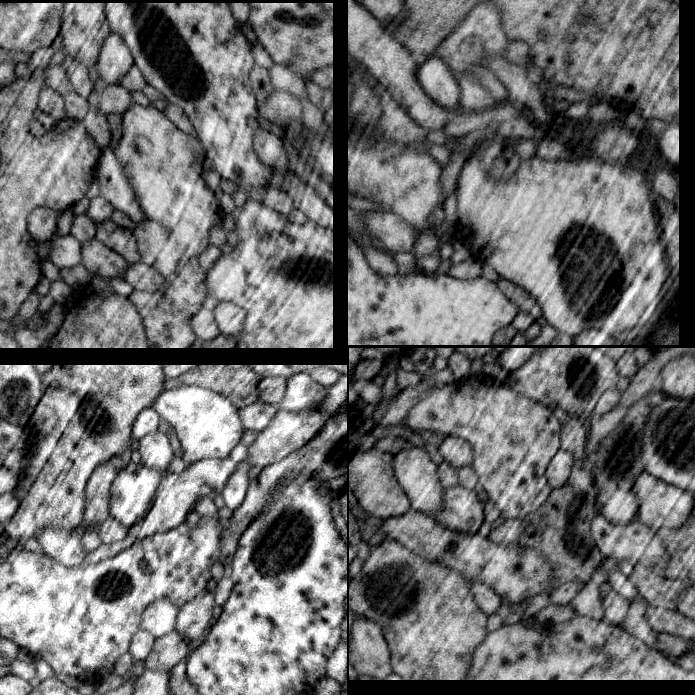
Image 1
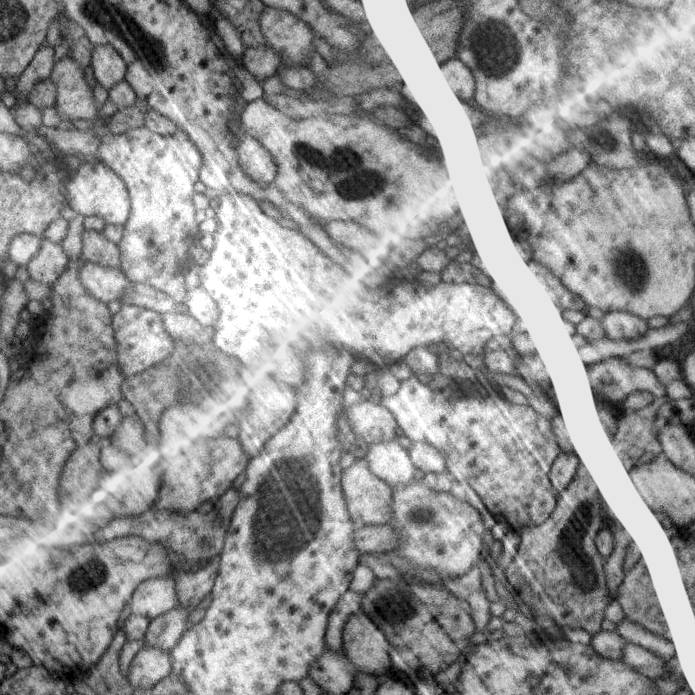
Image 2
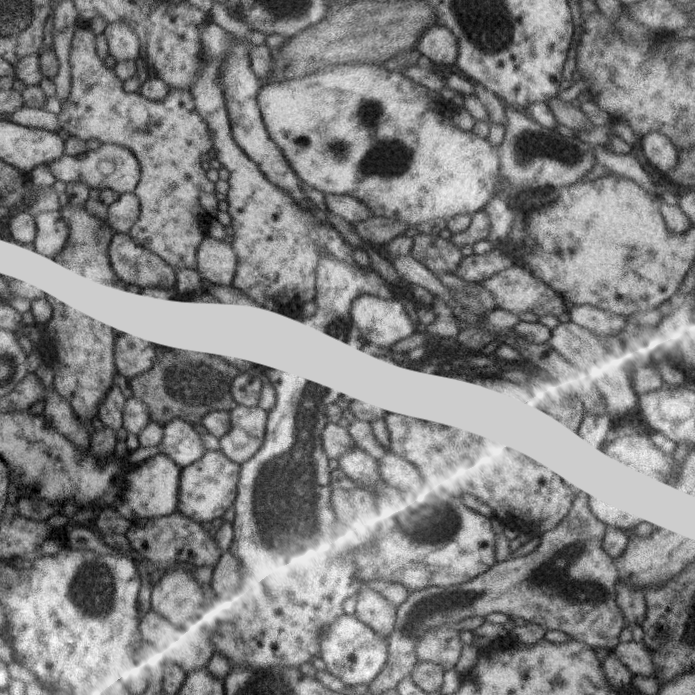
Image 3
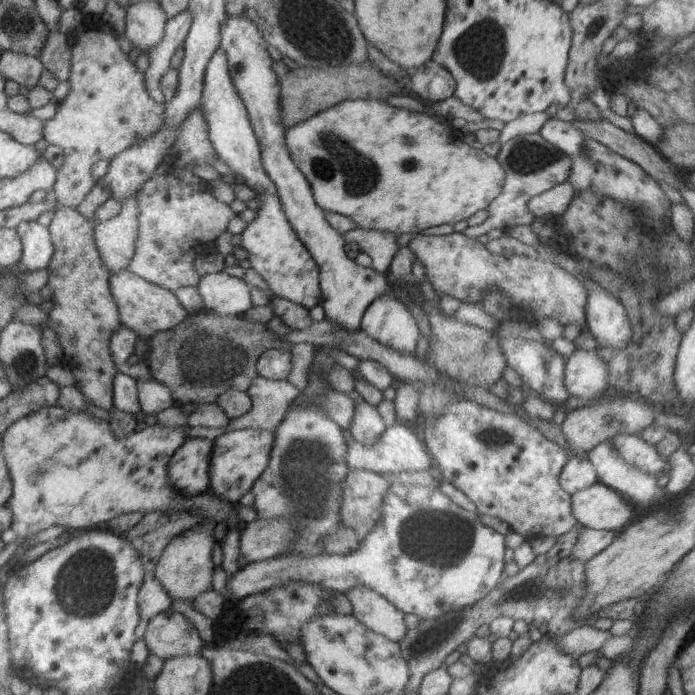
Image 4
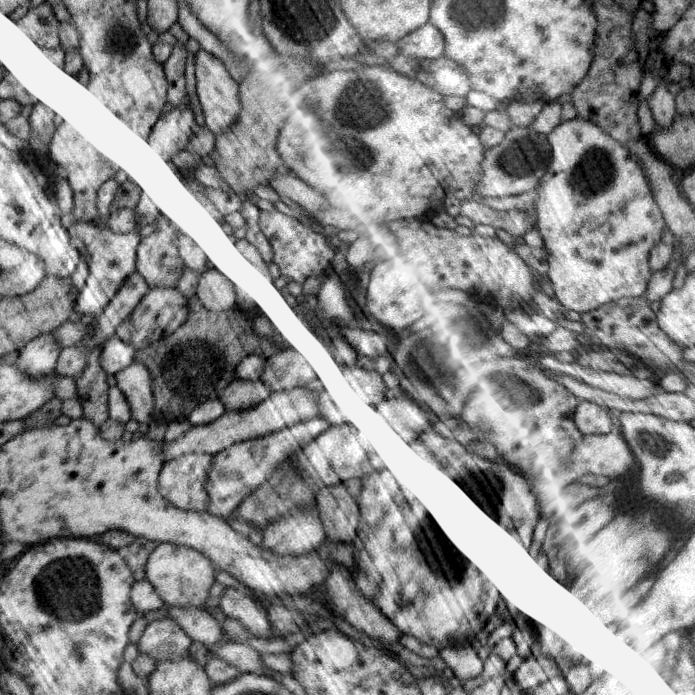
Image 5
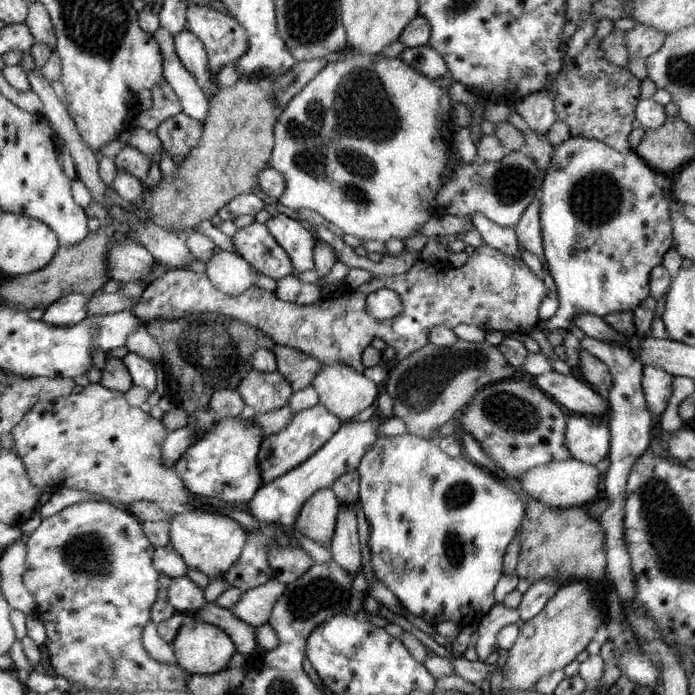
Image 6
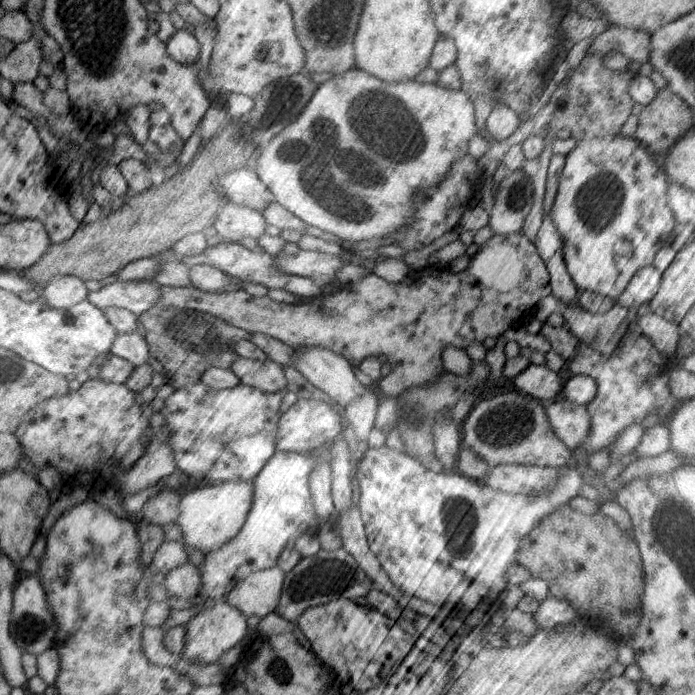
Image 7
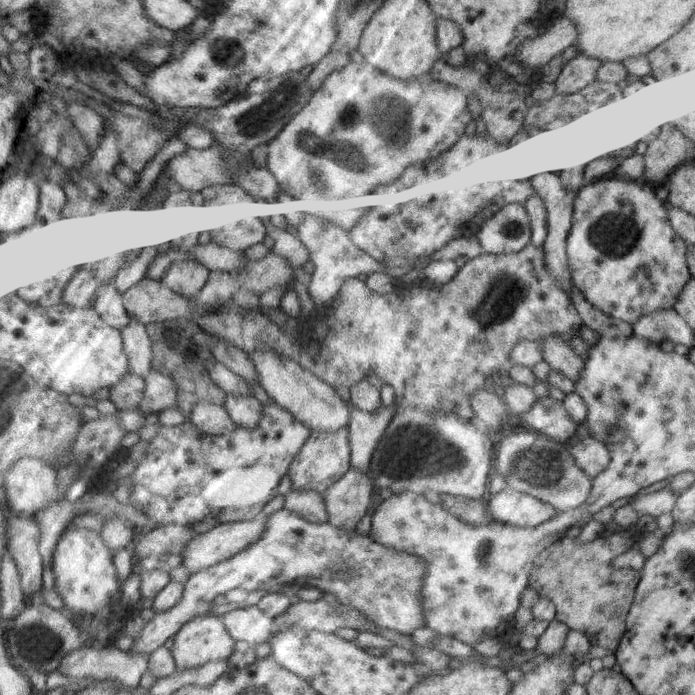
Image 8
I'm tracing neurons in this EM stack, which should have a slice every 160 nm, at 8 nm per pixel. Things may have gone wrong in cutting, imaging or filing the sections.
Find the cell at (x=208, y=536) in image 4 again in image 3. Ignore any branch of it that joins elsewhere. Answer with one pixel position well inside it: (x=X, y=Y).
(x=178, y=594)

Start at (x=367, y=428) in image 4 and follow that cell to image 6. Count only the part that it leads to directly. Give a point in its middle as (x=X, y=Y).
(x=350, y=395)

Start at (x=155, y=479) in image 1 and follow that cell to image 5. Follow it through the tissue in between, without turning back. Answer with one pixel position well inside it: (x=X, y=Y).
(x=183, y=479)

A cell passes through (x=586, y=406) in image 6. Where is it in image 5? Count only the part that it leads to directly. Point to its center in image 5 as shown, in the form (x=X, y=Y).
(x=630, y=388)

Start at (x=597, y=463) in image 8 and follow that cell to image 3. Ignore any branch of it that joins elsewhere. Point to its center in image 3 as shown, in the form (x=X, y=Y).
(x=592, y=435)

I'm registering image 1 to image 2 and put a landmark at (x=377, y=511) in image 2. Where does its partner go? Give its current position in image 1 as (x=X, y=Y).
(x=385, y=497)

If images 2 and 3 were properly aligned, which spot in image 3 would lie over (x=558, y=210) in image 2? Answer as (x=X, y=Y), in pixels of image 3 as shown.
(x=529, y=215)

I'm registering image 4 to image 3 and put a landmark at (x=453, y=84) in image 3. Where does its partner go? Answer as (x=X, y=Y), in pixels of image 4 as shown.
(x=456, y=121)

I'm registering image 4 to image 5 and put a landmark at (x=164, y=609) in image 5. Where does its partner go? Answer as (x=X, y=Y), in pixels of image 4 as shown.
(x=175, y=594)

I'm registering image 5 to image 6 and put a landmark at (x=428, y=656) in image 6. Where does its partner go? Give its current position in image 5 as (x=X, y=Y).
(x=433, y=680)

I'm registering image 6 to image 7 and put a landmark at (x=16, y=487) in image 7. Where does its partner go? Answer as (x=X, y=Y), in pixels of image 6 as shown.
(x=17, y=484)

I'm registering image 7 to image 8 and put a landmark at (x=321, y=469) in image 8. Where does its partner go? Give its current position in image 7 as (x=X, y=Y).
(x=317, y=420)

